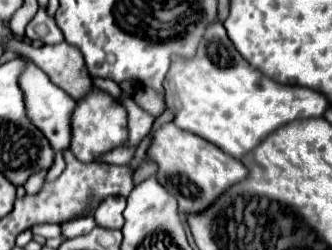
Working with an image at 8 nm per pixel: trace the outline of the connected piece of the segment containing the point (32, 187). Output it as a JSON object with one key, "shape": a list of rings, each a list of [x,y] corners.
{"shape":[[[48,170],[40,171],[38,173],[35,173],[34,175],[32,175],[32,177],[30,177],[30,179],[28,179],[26,184],[24,185],[27,194],[32,195],[40,191],[47,172]]]}

